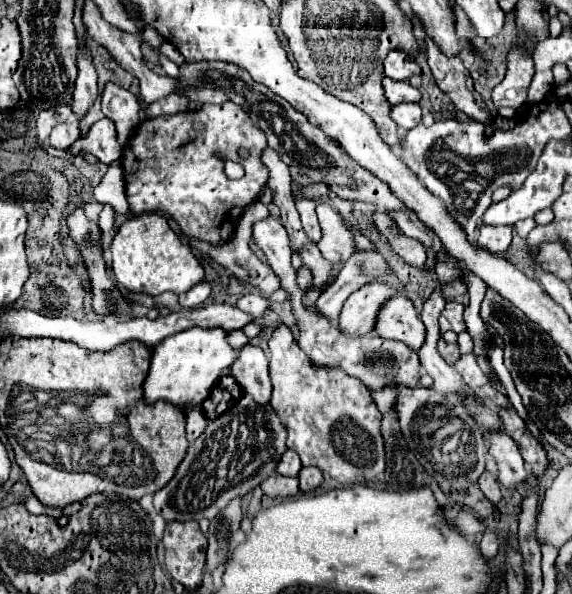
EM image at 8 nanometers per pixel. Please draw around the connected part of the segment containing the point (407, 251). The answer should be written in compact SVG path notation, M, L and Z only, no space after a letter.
M375 215L373 221L375 221L377 229L387 237L387 241L391 243L391 247L397 255L401 255L409 265L423 269L423 263L427 261L427 249L423 247L423 243L419 243L411 237L405 237L405 235L397 235L393 229L383 231L383 215Z

